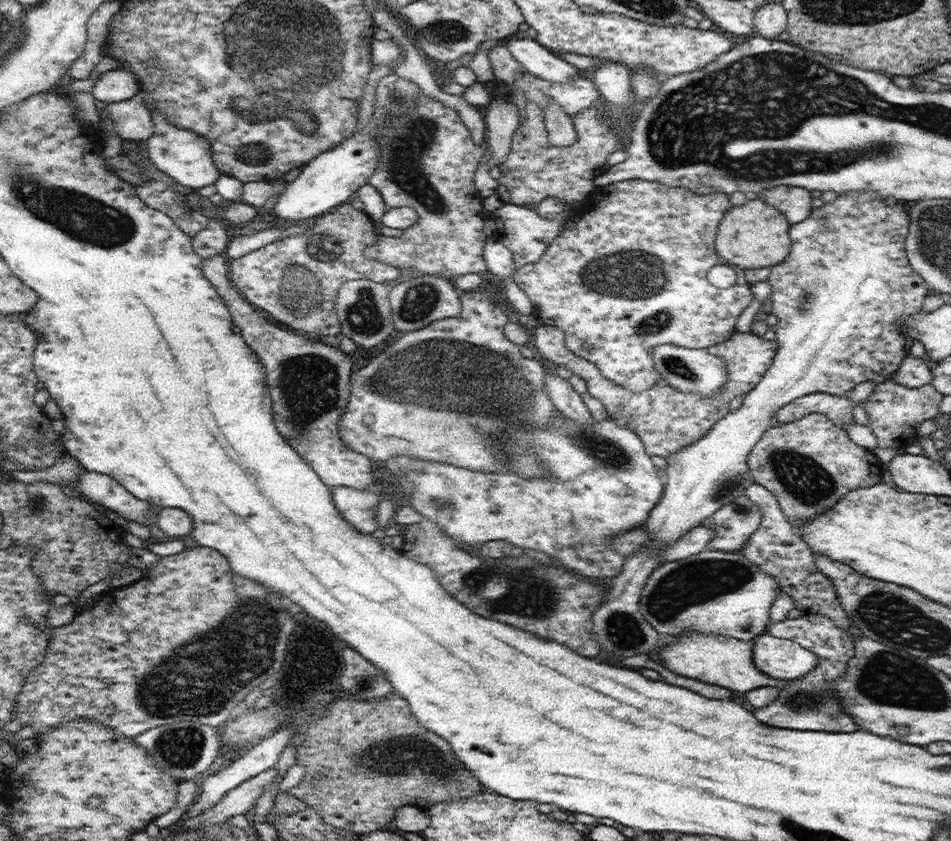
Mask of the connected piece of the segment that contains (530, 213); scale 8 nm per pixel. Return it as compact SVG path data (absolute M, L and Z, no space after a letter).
M503 203L500 208L492 211L492 218L496 224L496 230L492 237L502 242L512 252L515 265L518 268L523 264L536 262L546 252L548 245L562 232L564 223L572 212L574 209L568 209L552 220L548 220L542 218L534 207Z

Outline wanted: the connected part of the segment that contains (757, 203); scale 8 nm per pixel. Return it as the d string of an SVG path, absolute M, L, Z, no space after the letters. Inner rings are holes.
M750 196L745 204L733 206L719 222L715 249L730 264L744 270L780 265L791 251L790 227L783 212L758 196Z

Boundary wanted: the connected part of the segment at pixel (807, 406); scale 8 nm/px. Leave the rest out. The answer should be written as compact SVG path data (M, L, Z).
M866 380L840 396L827 392L800 396L777 410L775 423L793 422L807 414L818 413L825 414L837 427L845 428L853 421L854 406L864 404L874 387L874 381Z

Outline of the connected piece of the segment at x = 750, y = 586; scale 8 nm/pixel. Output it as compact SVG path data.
M707 547L699 554L661 563L644 585L639 608L646 621L664 637L663 640L678 640L678 644L664 646L664 650L659 652L664 658L664 666L668 666L672 672L743 693L761 686L775 686L780 690L789 681L772 678L756 668L752 641L766 632L770 625L769 612L780 591L777 578L770 576L770 573L766 574L758 564L746 559L742 549L722 552Z

